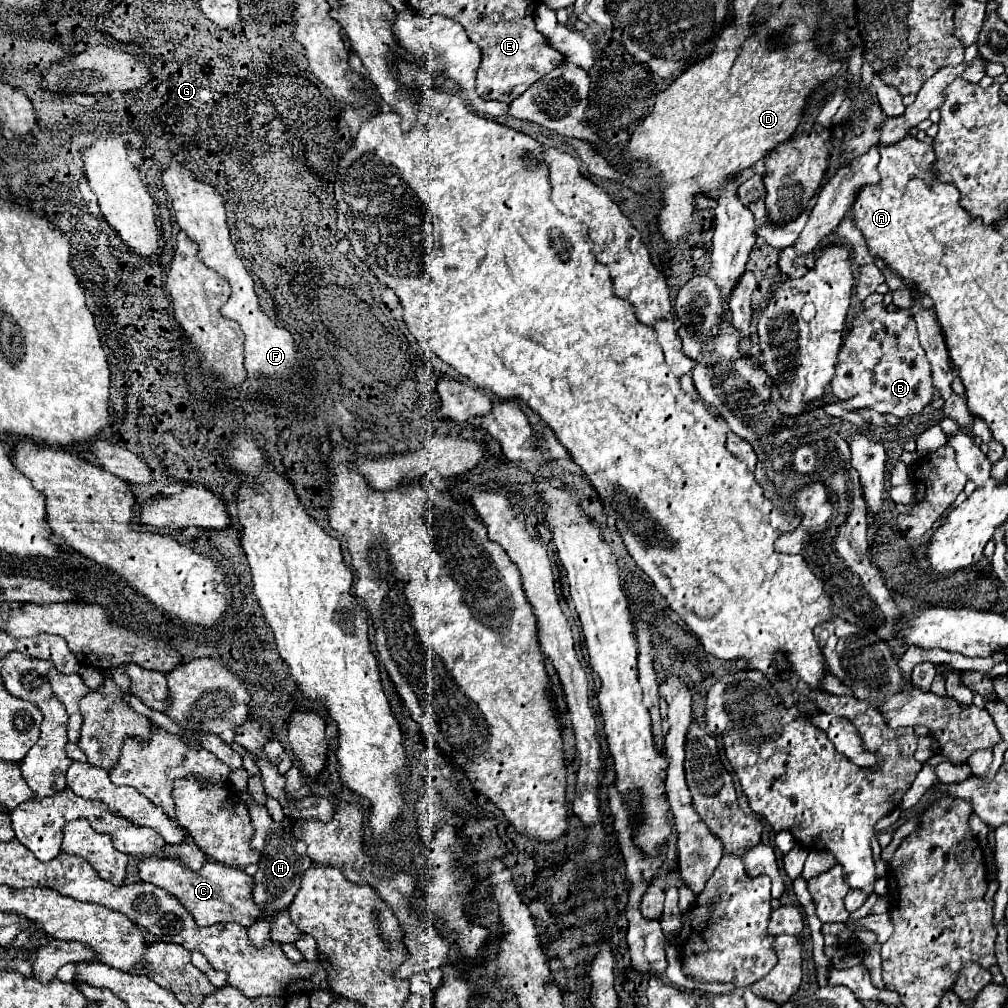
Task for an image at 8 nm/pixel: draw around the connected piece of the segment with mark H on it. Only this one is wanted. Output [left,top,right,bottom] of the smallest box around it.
[240,789,312,947]

